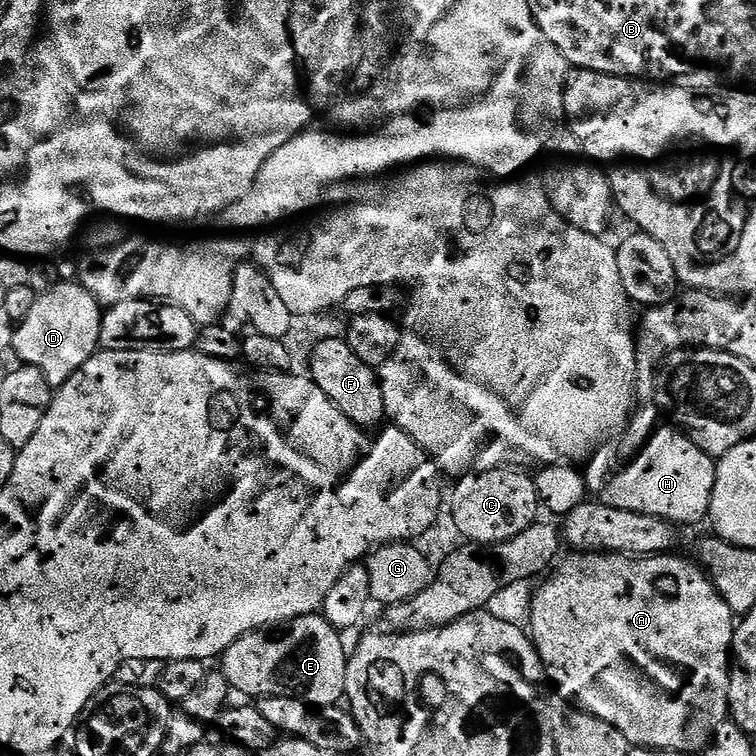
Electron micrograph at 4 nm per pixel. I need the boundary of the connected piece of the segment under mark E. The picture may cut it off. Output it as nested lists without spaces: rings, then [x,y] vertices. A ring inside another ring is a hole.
[[[322,614],[298,616],[238,638],[238,642],[231,644],[224,652],[222,671],[228,679],[229,689],[233,693],[241,692],[244,695],[241,697],[293,696],[311,704],[313,708],[331,708],[345,699],[349,653],[346,648],[344,652],[344,644],[340,638],[341,633]]]

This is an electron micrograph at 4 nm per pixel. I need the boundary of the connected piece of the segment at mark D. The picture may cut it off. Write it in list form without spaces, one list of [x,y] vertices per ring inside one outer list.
[[[61,282],[36,297],[30,314],[15,325],[11,351],[21,365],[42,370],[53,389],[62,387],[100,348],[102,305],[79,282]]]

